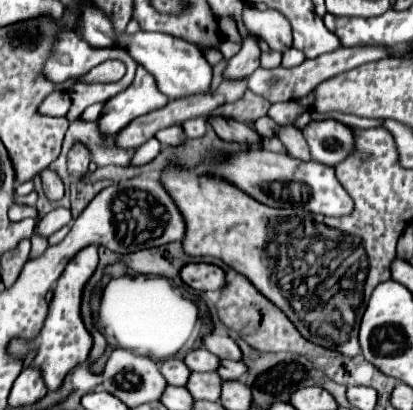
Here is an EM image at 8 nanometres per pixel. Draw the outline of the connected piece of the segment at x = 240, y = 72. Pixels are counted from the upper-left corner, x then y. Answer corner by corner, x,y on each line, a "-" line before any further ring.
254,33
246,35
242,39
242,49
228,61
224,75
230,79
242,79
252,75
254,69
260,67
260,53
260,37

